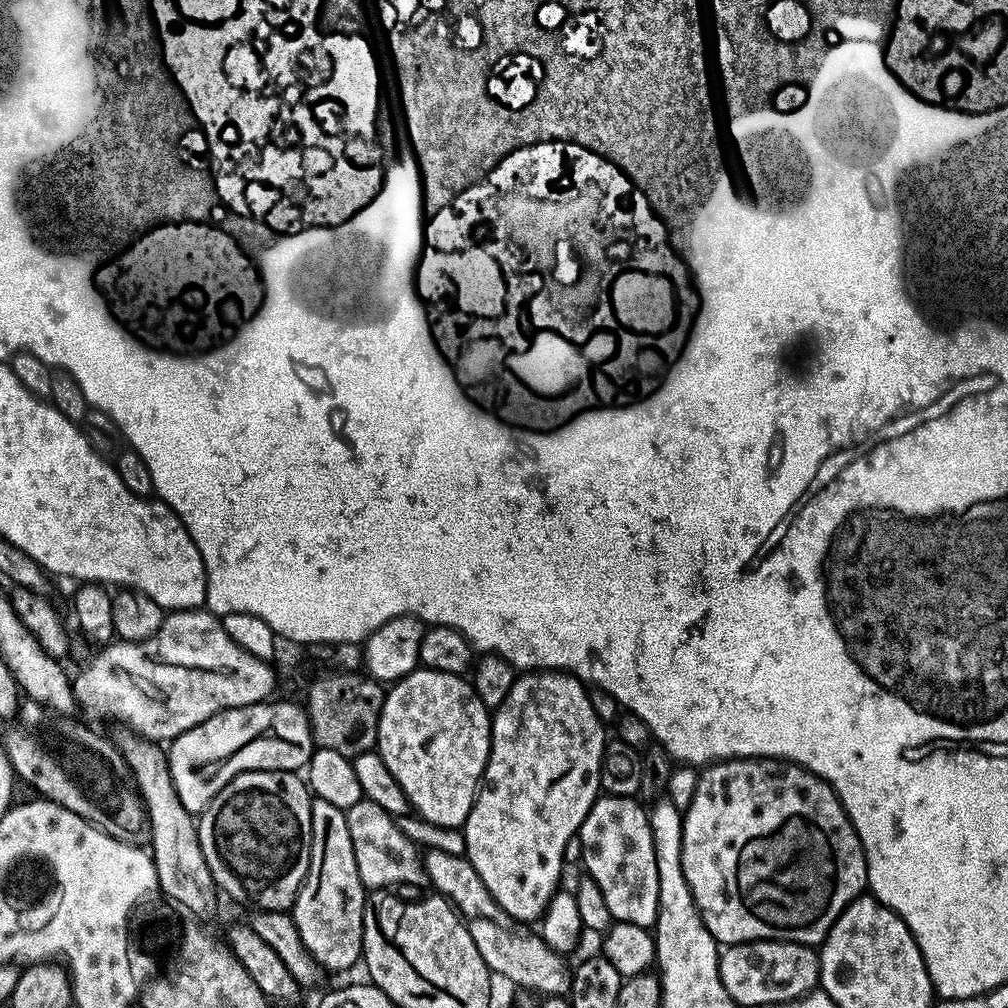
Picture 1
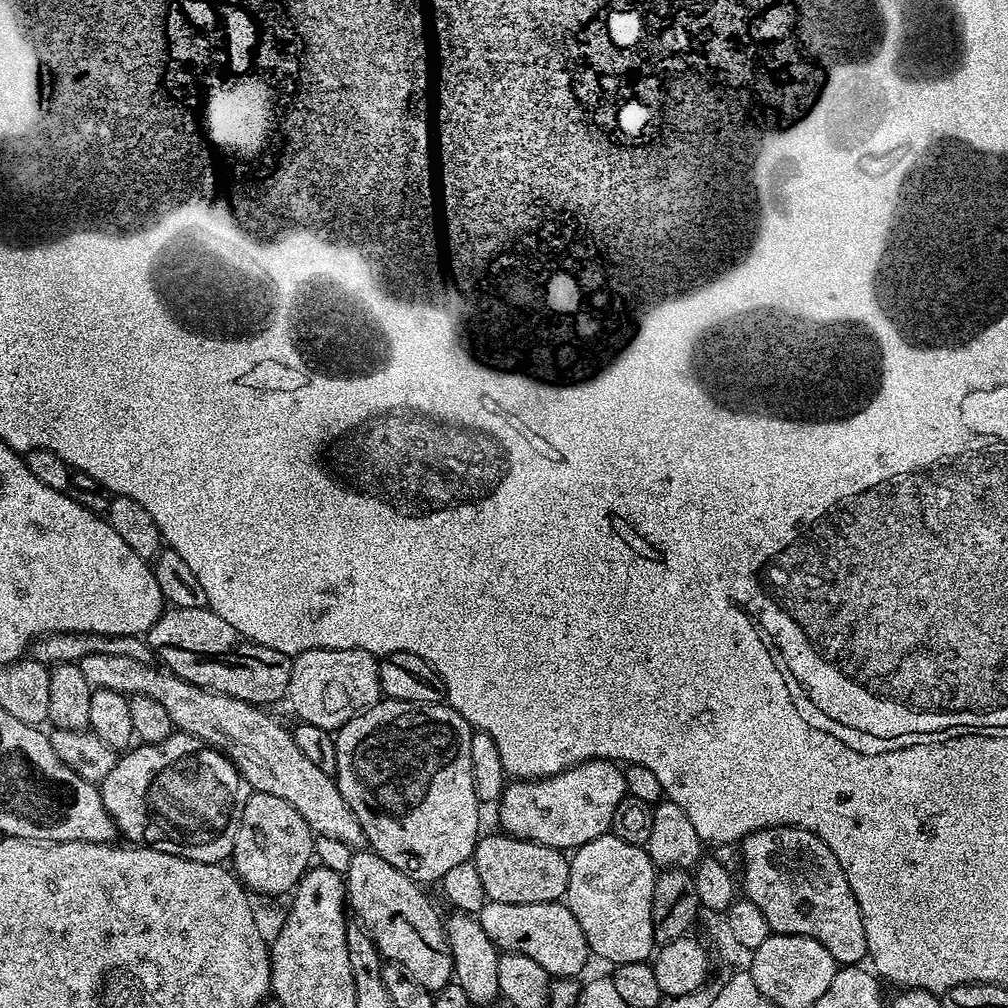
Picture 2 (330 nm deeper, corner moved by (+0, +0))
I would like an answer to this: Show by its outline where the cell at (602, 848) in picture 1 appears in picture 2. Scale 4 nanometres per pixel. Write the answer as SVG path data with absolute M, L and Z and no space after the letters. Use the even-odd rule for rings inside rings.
M605 834L575 849L568 865L570 882L566 905L582 928L589 953L609 960L612 966L647 961L657 947L652 899L658 875L647 851L639 844Z

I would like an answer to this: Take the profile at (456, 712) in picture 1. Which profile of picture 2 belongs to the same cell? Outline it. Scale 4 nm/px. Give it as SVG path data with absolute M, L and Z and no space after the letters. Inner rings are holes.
M387 698L377 700L366 711L359 712L354 718L347 720L335 733L336 770L334 779L346 806L350 808L354 818L358 818L358 822L362 826L367 847L386 862L390 862L390 866L394 866L421 886L429 886L428 884L432 883L435 885L454 866L471 861L472 854L476 851L476 842L482 835L482 829L480 829L482 803L475 794L471 770L470 746L473 733L474 730L465 722L462 714L448 707L447 703L408 704L405 700L389 700Z

